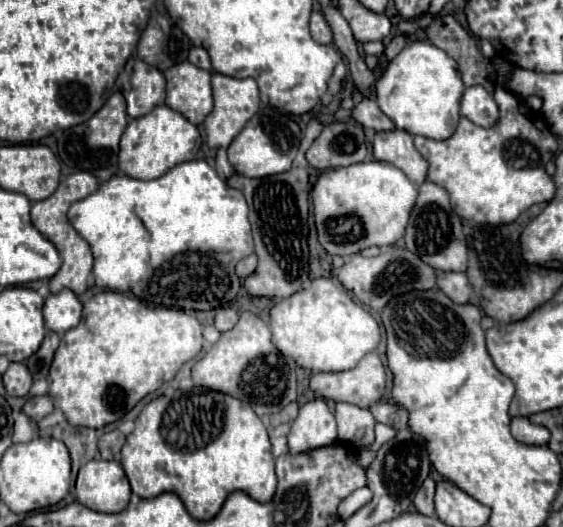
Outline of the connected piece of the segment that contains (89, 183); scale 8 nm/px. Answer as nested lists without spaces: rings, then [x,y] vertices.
[[[79,171],[79,173],[73,173],[69,177],[63,177],[59,187],[57,187],[57,191],[51,197],[47,197],[45,201],[37,201],[31,207],[31,221],[33,221],[33,225],[41,233],[45,233],[45,237],[49,237],[49,241],[53,241],[53,245],[57,245],[57,249],[61,253],[61,259],[63,259],[63,265],[61,265],[59,273],[49,283],[51,293],[57,293],[57,291],[67,287],[67,289],[73,289],[73,293],[81,295],[87,289],[87,277],[89,277],[89,273],[93,269],[93,253],[91,253],[89,243],[69,223],[67,211],[69,211],[69,207],[75,201],[85,199],[87,195],[95,193],[97,189],[99,189],[97,177],[93,173],[89,173],[89,171]]]

